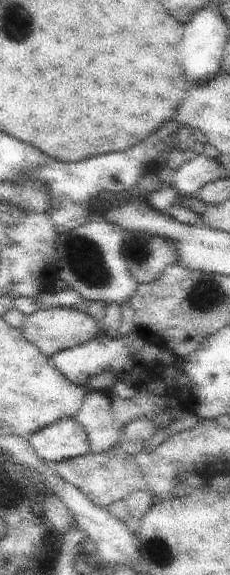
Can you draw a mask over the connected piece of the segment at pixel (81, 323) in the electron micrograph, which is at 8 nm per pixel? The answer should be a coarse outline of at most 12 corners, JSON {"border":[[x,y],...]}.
{"border":[[70,307],[28,314],[23,336],[49,358],[102,332]]}

